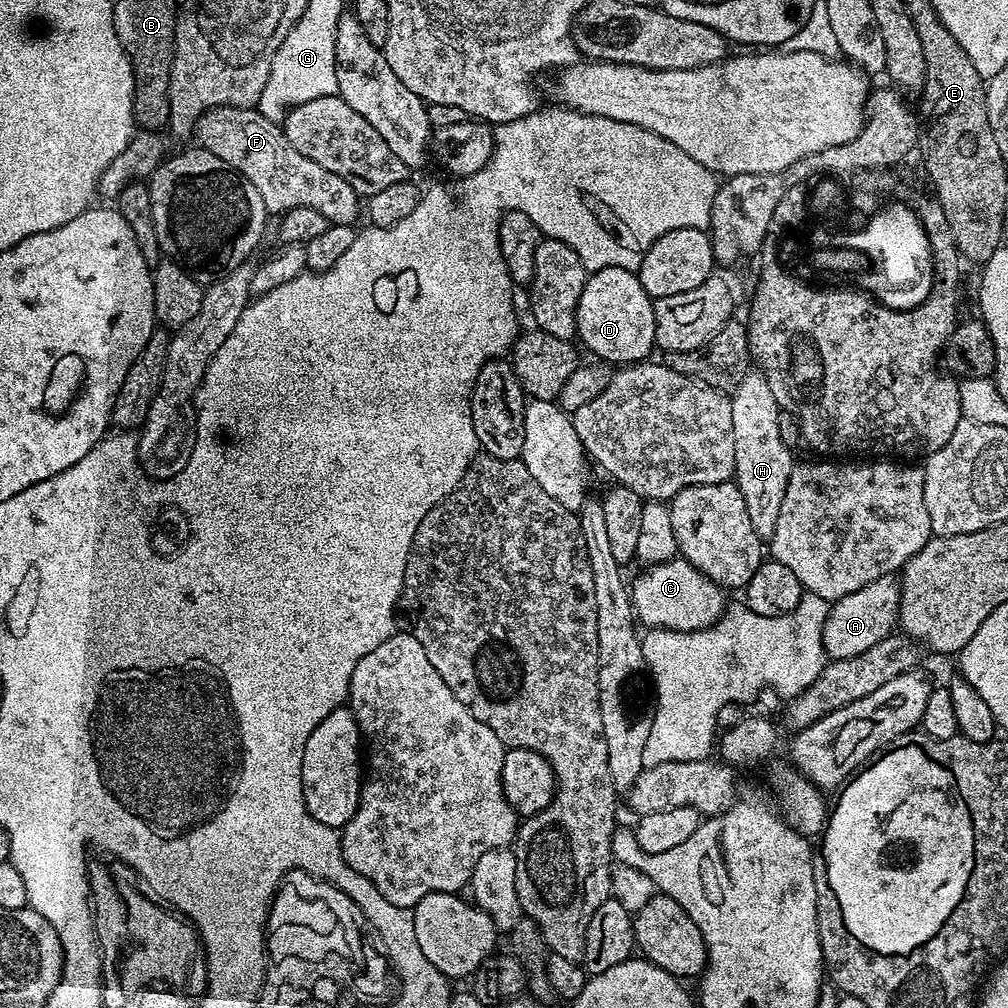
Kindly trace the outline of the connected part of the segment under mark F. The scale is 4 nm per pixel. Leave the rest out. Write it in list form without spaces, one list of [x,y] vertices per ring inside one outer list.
[[[258,107],[211,108],[209,112],[201,114],[194,136],[195,139],[200,139],[197,140],[199,147],[214,154],[214,158],[222,158],[222,162],[226,162],[239,176],[248,180],[250,186],[254,186],[254,190],[258,190],[258,194],[262,194],[265,213],[283,214],[290,208],[310,206],[314,210],[318,210],[318,214],[326,217],[329,224],[355,225],[357,223],[356,215],[359,212],[361,215],[362,200],[357,196],[354,186],[350,186],[350,182],[346,182],[346,178],[332,174],[330,170],[322,170],[322,166],[318,166],[318,162],[310,162],[310,158],[298,154],[298,150],[294,150],[294,146],[290,146],[283,127],[277,121],[264,117]]]

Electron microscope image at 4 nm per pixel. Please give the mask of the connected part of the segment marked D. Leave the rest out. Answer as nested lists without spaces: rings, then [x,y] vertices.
[[[603,268],[591,273],[578,302],[576,336],[598,359],[609,360],[612,366],[631,366],[647,361],[656,348],[654,300],[642,286],[639,275],[625,268]]]

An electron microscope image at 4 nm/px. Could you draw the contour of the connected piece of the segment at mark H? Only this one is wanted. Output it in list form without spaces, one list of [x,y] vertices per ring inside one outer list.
[[[749,371],[730,396],[734,418],[734,482],[740,487],[746,502],[746,514],[750,514],[750,526],[761,538],[770,538],[774,526],[778,526],[778,510],[782,510],[782,498],[786,495],[786,482],[794,467],[793,449],[782,442],[778,418],[782,409],[772,394],[766,378],[759,371]]]

